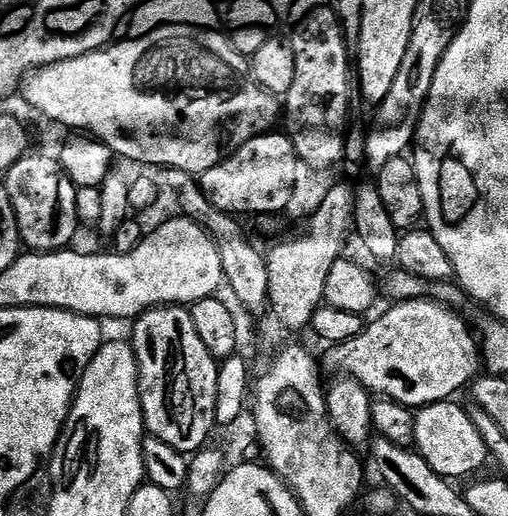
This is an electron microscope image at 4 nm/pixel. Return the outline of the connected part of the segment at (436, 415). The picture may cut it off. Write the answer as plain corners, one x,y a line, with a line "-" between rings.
451,400
435,401
432,405
425,405
415,414
414,445
419,455
437,474
445,479
452,477
468,477
476,473
487,461
490,461
490,450
482,439
478,427
468,417
465,406
452,405

